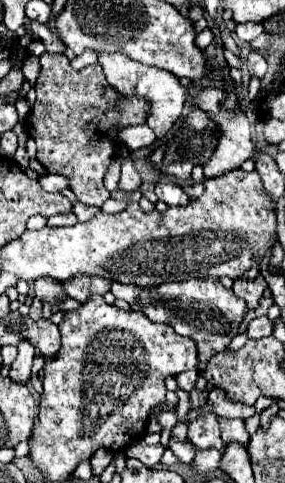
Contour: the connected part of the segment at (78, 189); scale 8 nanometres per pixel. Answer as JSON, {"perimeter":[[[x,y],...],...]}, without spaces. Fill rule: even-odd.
{"perimeter":[[[43,53],[39,57],[39,63],[41,63],[41,73],[35,83],[37,103],[25,121],[25,129],[37,143],[37,161],[47,169],[47,173],[67,177],[69,189],[75,193],[75,197],[81,203],[101,207],[111,197],[111,193],[103,187],[103,177],[115,157],[119,145],[119,131],[129,125],[143,125],[149,113],[149,101],[139,95],[129,95],[129,97],[119,95],[121,105],[111,105],[105,99],[105,89],[109,87],[109,83],[103,79],[103,75],[93,73],[93,67],[83,69],[79,75],[75,71],[73,75],[69,75],[69,81],[61,81],[61,55]]]}

